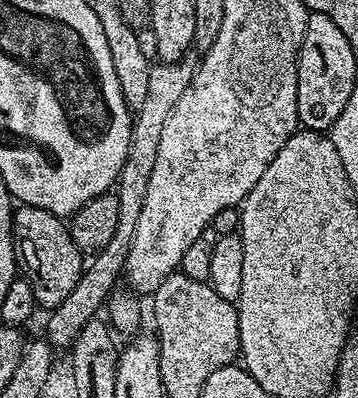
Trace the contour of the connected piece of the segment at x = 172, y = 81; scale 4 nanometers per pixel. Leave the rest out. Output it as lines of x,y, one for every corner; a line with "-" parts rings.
189,50
177,62
158,62
150,68
149,88
146,91
145,103
142,104
140,110
135,111
130,152
126,156
126,164
122,164
120,178
115,184
114,193
118,200
118,228
114,231
114,237
106,244
106,248
102,248
96,254
91,255
90,261
85,265
82,276
78,280
78,284
74,284
74,292
70,292
70,296
66,296
66,300
62,300
62,304
58,304
58,308
54,308
47,315
48,323
44,326
43,337
52,346
53,351
71,351
73,344
78,340
78,332
82,332
82,328
86,326
90,319
97,317
105,309
108,298
119,283
116,281
119,278
121,281
124,274
124,265
130,252
130,244
134,244
134,228
138,228
138,216
142,213
143,202
146,201
146,187
150,184
150,176
154,172
154,156
158,156
158,140
162,140
162,124
166,124
170,112
174,112
174,104
178,102
182,92
186,90
192,81
192,75
196,73
199,66
199,59
200,56
197,51

